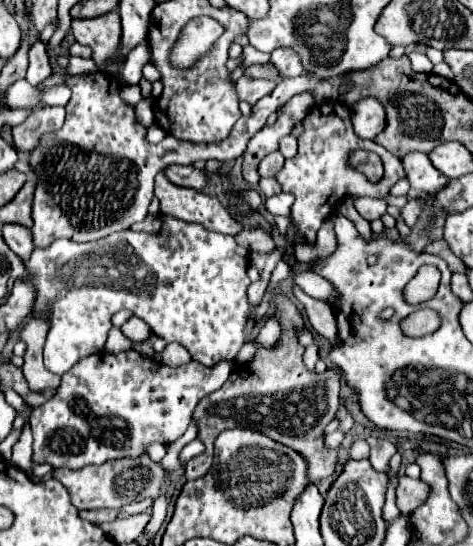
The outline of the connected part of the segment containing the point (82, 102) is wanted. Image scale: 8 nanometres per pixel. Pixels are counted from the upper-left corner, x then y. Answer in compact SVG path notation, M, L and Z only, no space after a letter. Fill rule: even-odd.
M101 72L89 76L69 76L67 86L73 90L73 96L67 104L67 120L63 128L51 136L43 136L35 154L29 156L39 178L33 204L35 224L31 228L33 242L38 248L47 248L57 238L91 242L131 228L147 216L147 208L153 198L153 180L161 170L169 164L193 164L197 160L211 158L219 162L237 160L243 156L253 134L265 126L267 116L277 112L281 104L289 102L299 92L315 90L315 102L337 100L337 84L327 80L319 82L315 76L307 78L301 74L279 82L271 94L263 96L249 116L241 116L225 142L179 144L179 140L167 136L163 142L153 146L145 142L145 128L137 122L133 106L119 98L119 82L113 76L103 76Z

